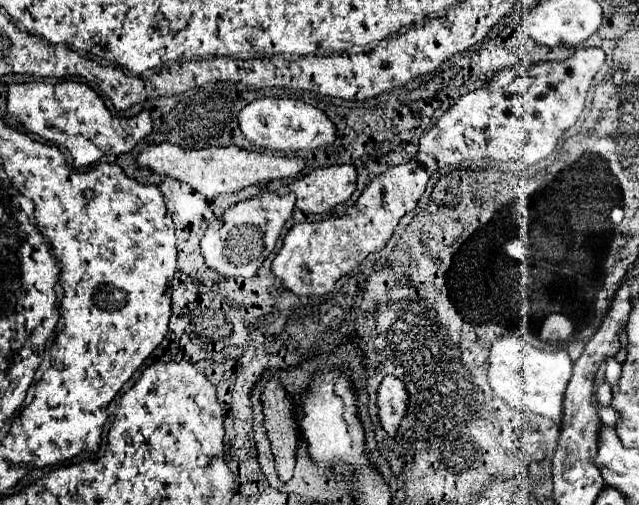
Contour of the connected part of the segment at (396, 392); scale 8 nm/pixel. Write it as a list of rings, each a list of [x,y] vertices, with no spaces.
[[[385,377],[381,381],[381,387],[377,389],[377,409],[377,417],[383,429],[393,437],[407,409],[407,391],[399,379]]]

